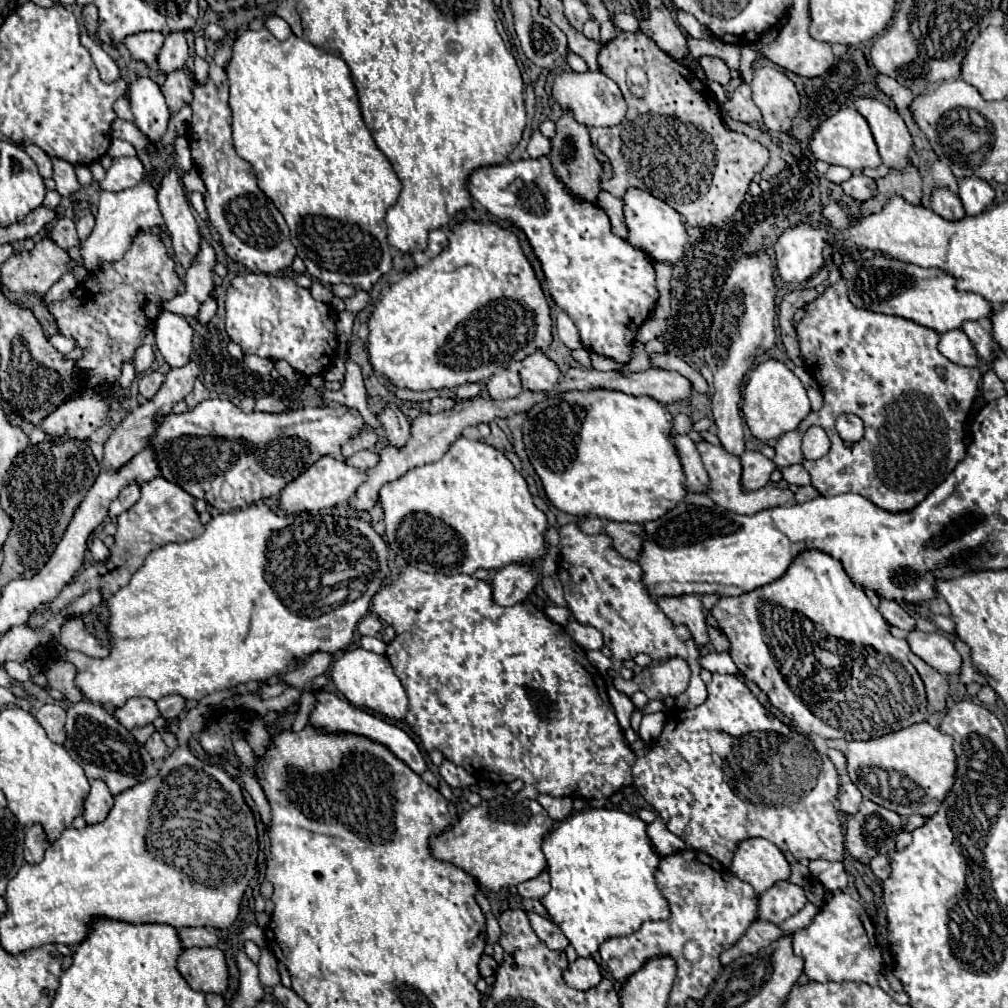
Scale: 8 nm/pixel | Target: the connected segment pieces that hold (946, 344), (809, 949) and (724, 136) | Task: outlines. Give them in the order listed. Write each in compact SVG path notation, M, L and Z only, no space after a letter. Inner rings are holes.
M950 330L940 336L938 350L954 364L978 366L978 354L962 330Z
M846 892L832 894L818 910L814 920L792 934L794 954L804 960L804 974L816 982L856 982L880 986L878 974L882 970L882 954L876 946L874 924L866 908Z
M622 32L616 40L604 44L598 62L600 70L620 86L628 102L626 118L620 124L608 128L590 128L592 144L610 158L614 168L614 176L608 182L602 182L602 190L608 190L616 198L622 198L628 188L648 190L650 194L678 210L690 226L698 228L716 226L728 220L742 204L752 176L756 172L762 172L762 168L766 166L768 150L760 142L728 130L722 122L720 106L714 94L710 94L710 88L702 84L690 68L670 58L642 32ZM630 66L640 66L648 76L648 92L640 100L630 94L626 84L626 70Z

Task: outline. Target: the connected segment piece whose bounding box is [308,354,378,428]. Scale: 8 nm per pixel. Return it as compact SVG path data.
M349 354L342 357L342 360L346 366L346 374L342 390L324 390L324 380L322 380L320 376L310 376L308 382L310 382L312 388L316 386L318 390L322 390L328 402L346 404L346 406L350 406L350 408L360 410L362 416L366 418L366 422L370 420L368 424L370 424L372 428L376 428L376 426L378 426L378 420L376 420L376 416L370 412L370 408L368 408L368 402L366 402L366 388L364 380L362 380L360 366L350 358Z

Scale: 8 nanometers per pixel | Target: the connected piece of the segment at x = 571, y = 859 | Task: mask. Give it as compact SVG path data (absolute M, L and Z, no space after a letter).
M608 808L572 812L544 838L542 850L548 860L552 882L552 890L542 898L542 904L546 906L550 920L560 926L564 936L576 948L578 956L592 956L604 940L612 936L628 936L634 930L640 930L642 922L668 918L670 904L656 884L656 870L662 856L656 852L646 834L646 822L638 816Z

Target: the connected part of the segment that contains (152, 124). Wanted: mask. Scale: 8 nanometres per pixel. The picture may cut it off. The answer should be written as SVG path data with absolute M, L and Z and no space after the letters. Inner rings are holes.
M142 76L130 84L128 94L134 112L134 124L148 138L148 142L160 142L166 134L166 126L170 120L170 112L160 86L150 78Z

